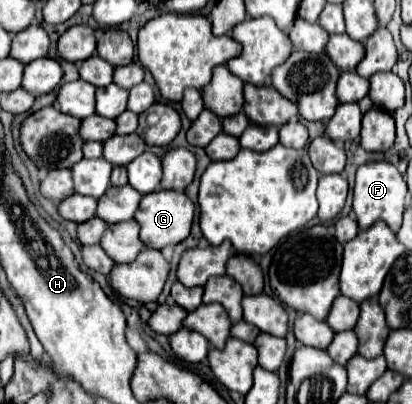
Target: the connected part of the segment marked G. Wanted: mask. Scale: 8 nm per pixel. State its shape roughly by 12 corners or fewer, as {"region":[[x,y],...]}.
{"region":[[182,191],[142,197],[134,219],[146,247],[190,235],[194,203]]}

